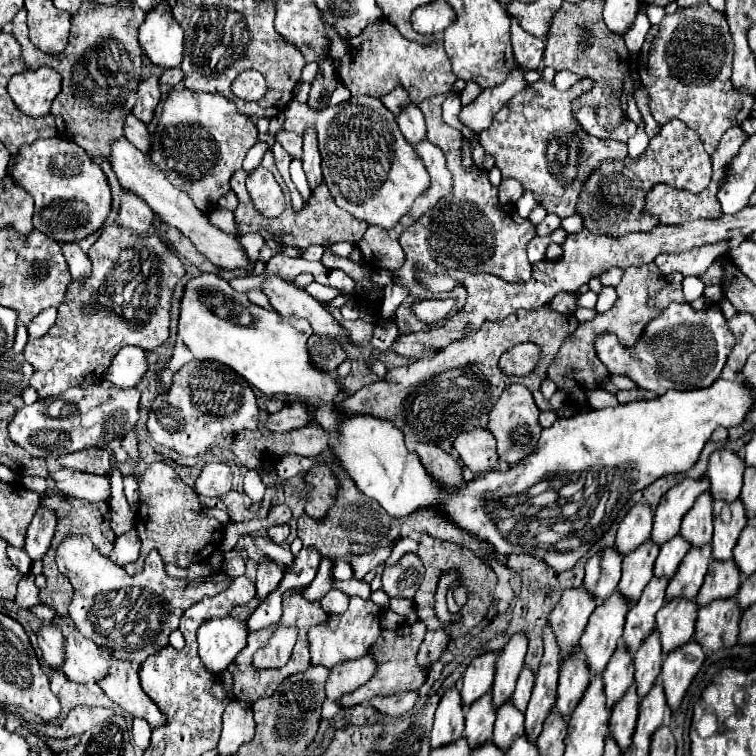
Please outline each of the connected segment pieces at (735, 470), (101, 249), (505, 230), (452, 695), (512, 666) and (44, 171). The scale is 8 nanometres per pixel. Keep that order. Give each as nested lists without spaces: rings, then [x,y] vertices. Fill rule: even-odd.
[[[718,449],[710,455],[708,461],[708,479],[710,493],[714,499],[722,499],[726,503],[734,503],[740,497],[744,483],[744,461],[738,453],[730,449]]]
[[[104,225],[100,239],[88,251],[90,259],[100,259],[94,273],[86,283],[72,283],[64,303],[58,307],[56,323],[42,339],[28,339],[24,347],[24,357],[34,367],[30,387],[34,387],[40,399],[58,397],[62,391],[72,387],[88,387],[90,383],[102,381],[110,359],[124,345],[134,345],[142,349],[156,349],[168,339],[170,329],[170,299],[172,289],[184,275],[184,263],[174,255],[156,235],[140,237],[118,225]]]
[[[446,95],[430,97],[420,103],[420,109],[426,117],[428,141],[440,147],[442,153],[446,155],[446,163],[454,179],[454,189],[446,197],[442,197],[432,211],[426,211],[418,223],[408,227],[400,235],[400,245],[406,253],[406,261],[394,275],[396,275],[396,283],[406,285],[412,297],[434,297],[434,295],[448,297],[450,295],[458,301],[456,303],[456,311],[458,311],[458,307],[466,299],[466,289],[462,285],[466,275],[492,273],[510,283],[524,283],[526,279],[530,279],[532,263],[528,261],[526,245],[530,243],[532,237],[536,237],[536,227],[528,219],[518,217],[516,207],[512,203],[506,203],[506,205],[500,203],[498,189],[490,185],[486,169],[478,169],[478,167],[472,167],[472,171],[462,169],[460,165],[462,133],[444,123],[442,119],[444,99]],[[418,269],[426,273],[434,273],[434,275],[448,273],[460,283],[448,293],[432,293],[416,279]]]
[[[456,687],[448,689],[440,699],[436,709],[436,721],[432,729],[432,749],[450,745],[464,735],[464,709],[460,701],[460,693]]]
[[[520,633],[512,635],[510,643],[504,647],[504,651],[498,655],[496,661],[496,677],[490,689],[492,703],[496,709],[502,707],[512,697],[518,675],[524,665],[524,655],[526,655],[526,637]]]
[[[66,137],[38,139],[32,145],[24,145],[14,159],[10,177],[36,201],[34,227],[58,243],[82,241],[98,231],[112,211],[112,191],[104,171],[82,147]]]

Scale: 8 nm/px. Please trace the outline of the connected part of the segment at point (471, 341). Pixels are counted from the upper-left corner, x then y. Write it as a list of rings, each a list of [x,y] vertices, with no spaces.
[[[550,305],[532,309],[532,311],[518,311],[510,317],[506,317],[500,323],[484,323],[480,331],[476,331],[470,337],[464,337],[456,343],[450,343],[446,349],[430,355],[430,357],[422,357],[410,365],[404,367],[396,367],[390,369],[384,381],[376,381],[372,385],[362,387],[360,391],[356,391],[354,395],[350,395],[348,399],[338,403],[338,409],[342,415],[370,415],[376,419],[384,419],[394,423],[406,437],[406,447],[410,447],[410,451],[416,449],[418,443],[434,443],[434,447],[446,451],[448,455],[452,455],[454,459],[458,459],[458,453],[454,453],[452,443],[454,439],[462,433],[462,431],[472,431],[474,427],[484,427],[488,429],[488,415],[490,415],[490,407],[494,407],[494,403],[498,401],[498,395],[502,395],[504,387],[510,385],[510,377],[504,375],[498,367],[498,359],[500,355],[514,347],[516,343],[522,341],[534,341],[542,345],[542,363],[538,363],[538,367],[534,369],[532,375],[522,377],[522,379],[514,379],[516,383],[526,385],[530,391],[540,391],[540,383],[546,377],[546,367],[552,361],[552,357],[558,353],[562,341],[578,327],[578,321],[574,315],[562,315],[558,311],[554,311]]]

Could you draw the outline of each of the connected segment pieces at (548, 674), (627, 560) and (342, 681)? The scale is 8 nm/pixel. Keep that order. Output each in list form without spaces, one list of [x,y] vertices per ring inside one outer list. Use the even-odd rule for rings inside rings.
[[[546,625],[544,627],[544,657],[536,675],[532,699],[526,709],[526,739],[532,745],[536,745],[536,739],[544,727],[544,721],[556,703],[556,687],[558,687],[558,673],[560,673],[558,657],[560,655],[558,655],[554,633]]]
[[[650,541],[640,545],[636,551],[624,557],[622,561],[622,579],[618,583],[618,593],[630,603],[638,603],[638,595],[642,595],[646,583],[654,577],[652,567],[658,557],[658,547]]]
[[[370,655],[336,665],[330,671],[330,677],[326,683],[326,699],[332,703],[338,703],[342,695],[348,695],[350,691],[356,691],[358,687],[362,687],[362,683],[366,683],[374,675],[374,671],[376,671],[376,665],[370,659]]]

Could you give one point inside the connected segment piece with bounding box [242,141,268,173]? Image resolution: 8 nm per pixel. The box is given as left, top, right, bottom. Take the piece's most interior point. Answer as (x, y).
(254, 156)

